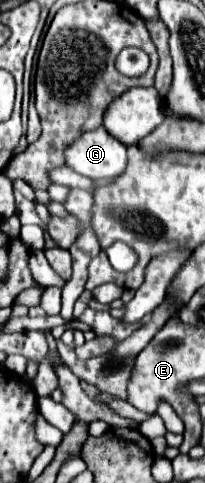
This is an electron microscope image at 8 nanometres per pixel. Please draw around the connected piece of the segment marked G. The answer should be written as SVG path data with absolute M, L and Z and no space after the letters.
M104 128L92 130L66 152L68 166L92 180L114 180L128 166L126 146L110 136Z

